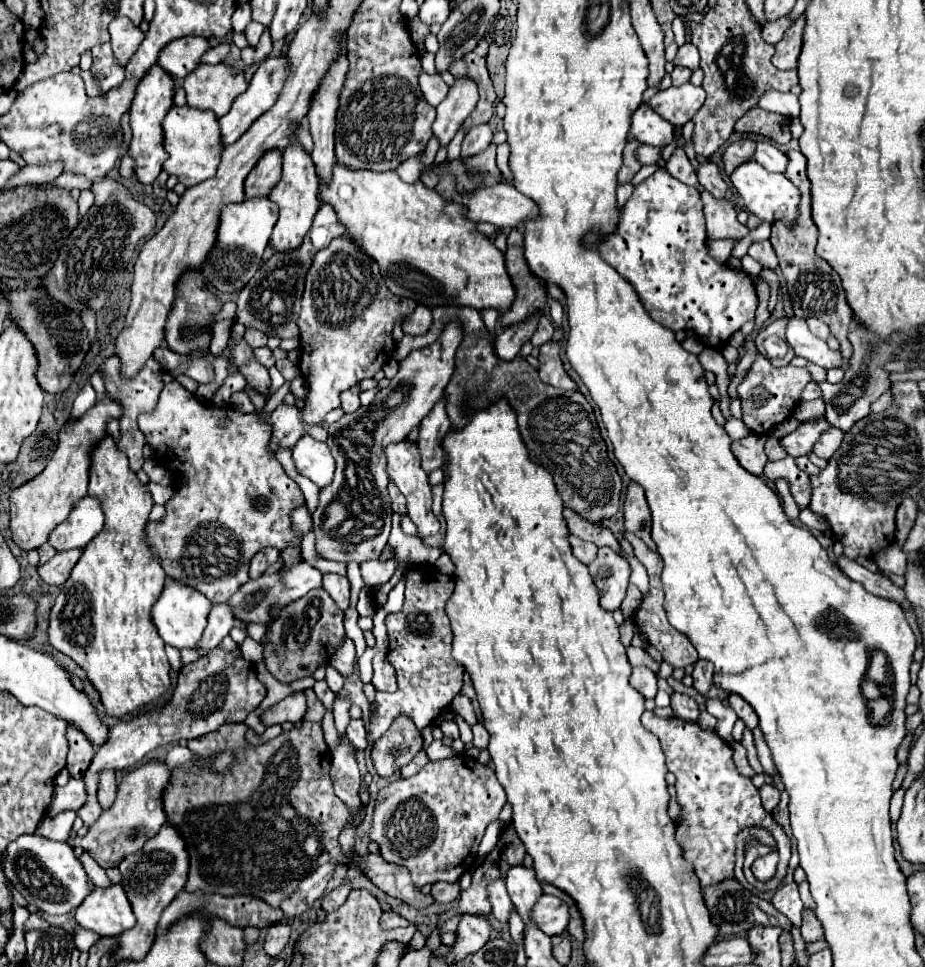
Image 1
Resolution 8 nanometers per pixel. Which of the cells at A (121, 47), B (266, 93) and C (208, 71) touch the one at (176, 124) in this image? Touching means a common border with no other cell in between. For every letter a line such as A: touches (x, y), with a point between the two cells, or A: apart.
A: apart
B: touches (220, 132)
C: touches (204, 110)

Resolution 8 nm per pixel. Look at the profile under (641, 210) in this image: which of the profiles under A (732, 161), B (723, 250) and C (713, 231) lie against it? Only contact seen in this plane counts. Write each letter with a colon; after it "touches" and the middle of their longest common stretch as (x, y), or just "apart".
A: apart
B: touches (712, 256)
C: touches (703, 216)

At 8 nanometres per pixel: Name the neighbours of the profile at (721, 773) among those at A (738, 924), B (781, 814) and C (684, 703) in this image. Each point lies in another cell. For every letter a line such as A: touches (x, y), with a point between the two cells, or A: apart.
A: touches (719, 883)
B: touches (776, 820)
C: touches (685, 720)

